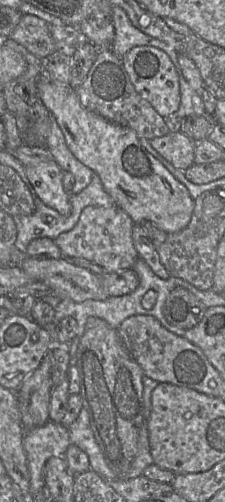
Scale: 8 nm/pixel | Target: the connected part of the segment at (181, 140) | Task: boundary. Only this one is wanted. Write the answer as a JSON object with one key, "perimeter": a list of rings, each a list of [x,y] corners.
{"perimeter":[[[180,131],[150,140],[151,146],[172,166],[185,171],[194,164],[196,142]]]}

